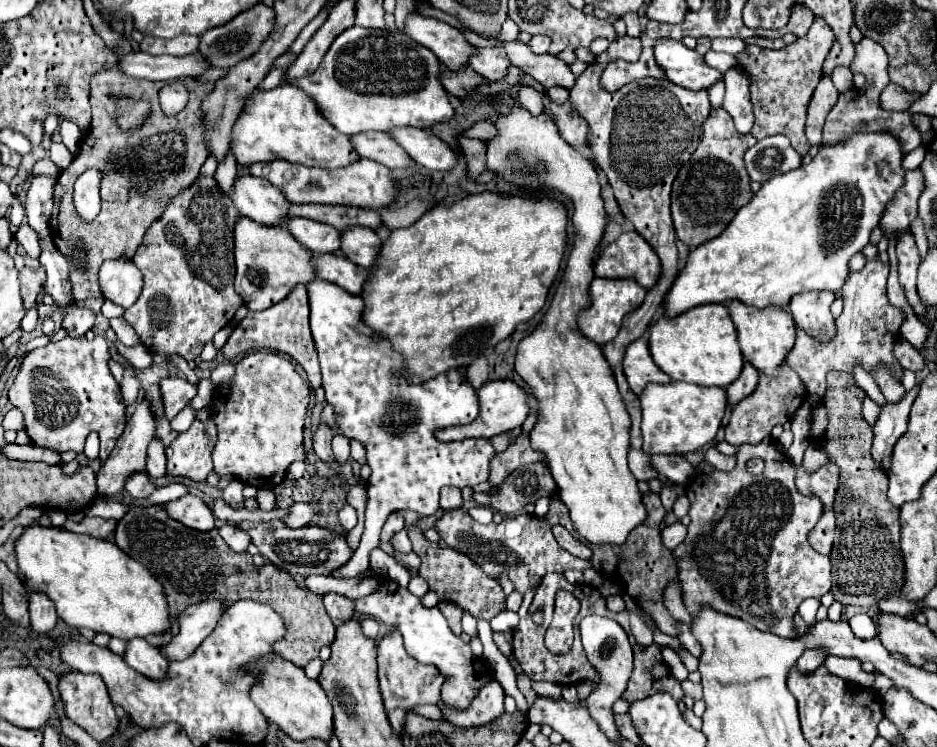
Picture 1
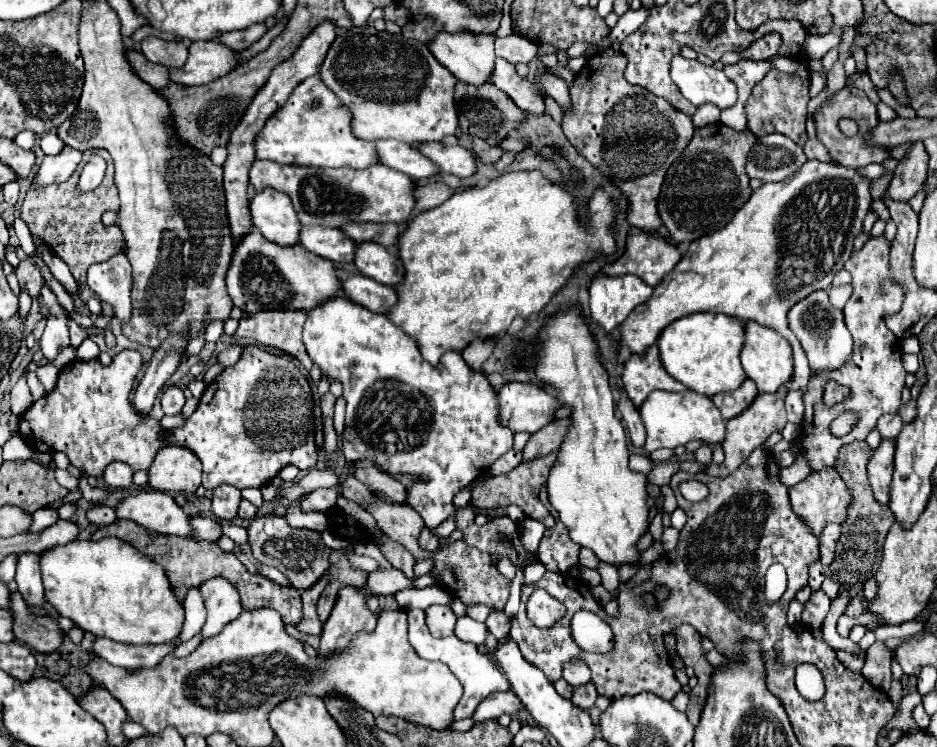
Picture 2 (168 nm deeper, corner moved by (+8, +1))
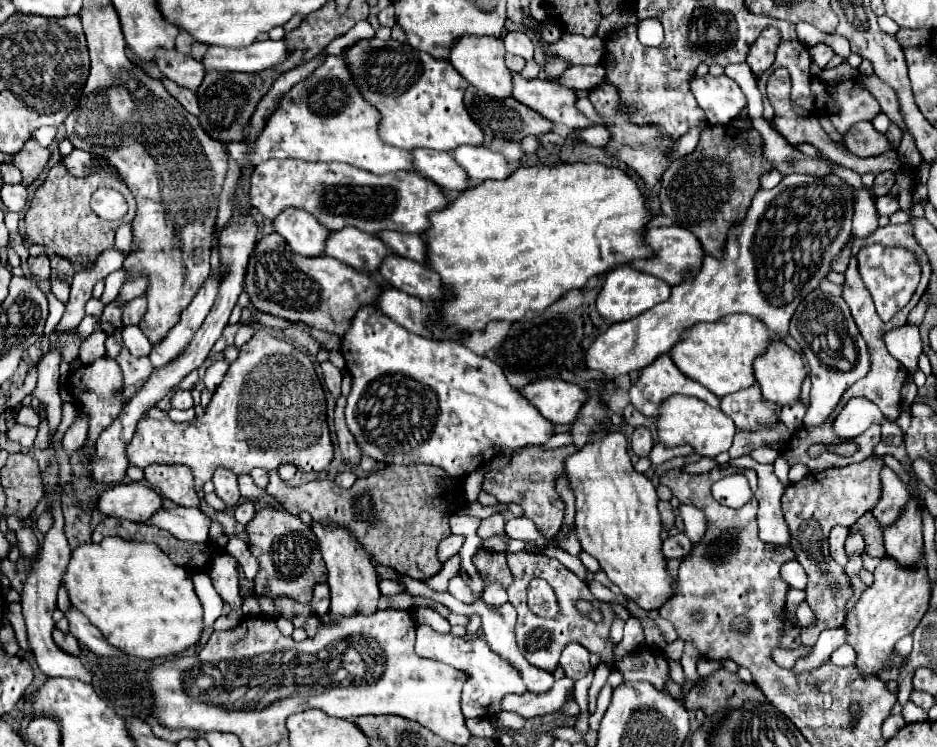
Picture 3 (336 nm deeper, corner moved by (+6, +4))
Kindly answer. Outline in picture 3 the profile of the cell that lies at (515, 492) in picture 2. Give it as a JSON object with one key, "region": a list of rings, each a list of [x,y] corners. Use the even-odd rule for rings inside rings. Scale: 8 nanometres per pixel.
{"region":[[[573,444],[555,448],[555,450],[543,450],[539,446],[521,448],[513,454],[513,460],[507,468],[497,472],[495,470],[485,472],[483,490],[495,496],[497,502],[501,504],[509,504],[509,502],[519,504],[523,508],[523,516],[529,518],[543,536],[553,538],[563,524],[563,512],[565,512],[565,506],[555,492],[555,478],[563,474],[563,462],[573,452],[577,452]]]}

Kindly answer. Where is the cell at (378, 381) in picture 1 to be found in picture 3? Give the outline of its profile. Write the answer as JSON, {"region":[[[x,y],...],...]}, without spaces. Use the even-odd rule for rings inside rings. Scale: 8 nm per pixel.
{"region":[[[373,304],[361,306],[357,310],[357,314],[351,318],[347,332],[337,336],[337,340],[339,340],[339,352],[343,354],[343,358],[347,362],[347,370],[351,372],[351,378],[353,378],[353,388],[351,388],[347,408],[345,408],[347,426],[349,426],[349,432],[355,436],[355,442],[357,442],[361,454],[371,456],[377,462],[385,462],[385,464],[433,464],[433,466],[443,468],[447,472],[447,476],[461,478],[461,476],[469,476],[475,468],[487,466],[497,454],[501,454],[503,448],[517,450],[517,448],[523,448],[523,446],[539,446],[539,444],[547,442],[549,436],[553,434],[553,424],[547,422],[537,412],[537,408],[533,404],[529,404],[525,398],[519,396],[517,390],[513,390],[509,386],[503,370],[495,362],[491,362],[489,358],[473,354],[463,342],[455,342],[455,340],[447,340],[447,342],[437,340],[435,342],[431,338],[423,338],[423,336],[417,336],[413,332],[407,332],[403,326],[395,324],[391,318],[381,314],[379,308],[373,306]]]}

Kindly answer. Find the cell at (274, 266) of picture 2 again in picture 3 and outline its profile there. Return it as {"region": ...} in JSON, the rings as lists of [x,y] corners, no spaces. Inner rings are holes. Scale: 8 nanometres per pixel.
{"region":[[[273,232],[261,236],[261,240],[255,244],[253,254],[249,256],[245,292],[249,294],[251,304],[261,312],[285,320],[299,320],[317,330],[331,330],[335,334],[343,334],[359,306],[375,304],[381,286],[375,284],[367,274],[357,272],[355,268],[335,258],[305,258],[293,254],[287,248],[285,240]]]}

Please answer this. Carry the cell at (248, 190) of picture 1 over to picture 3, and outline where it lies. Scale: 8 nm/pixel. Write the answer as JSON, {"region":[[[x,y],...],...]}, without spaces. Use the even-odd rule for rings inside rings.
{"region":[[[283,210],[275,216],[273,230],[285,238],[289,248],[301,256],[321,256],[329,230],[305,210]]]}

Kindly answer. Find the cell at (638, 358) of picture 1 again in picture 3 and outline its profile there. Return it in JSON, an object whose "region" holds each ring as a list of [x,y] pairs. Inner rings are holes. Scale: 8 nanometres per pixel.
{"region":[[[661,354],[651,366],[643,368],[643,370],[639,372],[637,380],[635,380],[635,382],[631,384],[631,388],[629,388],[631,404],[633,404],[641,414],[645,414],[645,416],[653,416],[653,418],[657,416],[657,408],[659,408],[659,404],[661,404],[667,396],[671,396],[671,394],[695,396],[695,398],[699,398],[699,400],[705,400],[709,406],[719,408],[719,398],[717,398],[713,392],[709,392],[705,386],[701,386],[699,382],[695,382],[695,380],[683,376],[683,372],[679,372],[679,368],[673,364],[673,360],[669,358],[669,354]]]}

